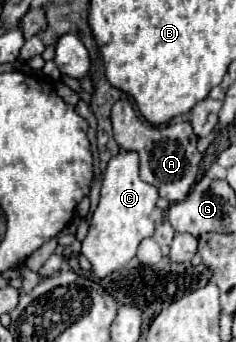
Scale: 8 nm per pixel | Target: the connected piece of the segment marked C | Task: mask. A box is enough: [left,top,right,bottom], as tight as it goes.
[82,151,158,277]

